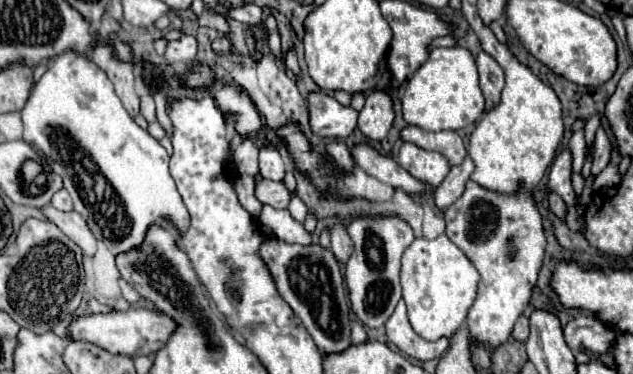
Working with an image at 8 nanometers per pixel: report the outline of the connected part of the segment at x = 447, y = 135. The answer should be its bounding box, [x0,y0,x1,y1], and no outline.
[401,125,467,165]

